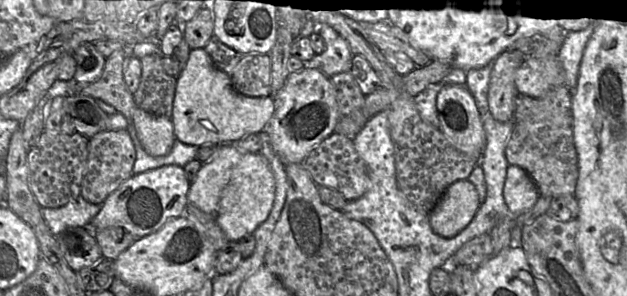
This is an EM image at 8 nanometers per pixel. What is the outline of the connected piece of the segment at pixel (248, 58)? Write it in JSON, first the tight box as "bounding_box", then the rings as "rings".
{"bounding_box":[204,35,270,97],"rings":[[[214,35],[204,49],[214,64],[230,77],[237,92],[253,97],[270,95],[270,53],[241,53],[226,46]]]}

